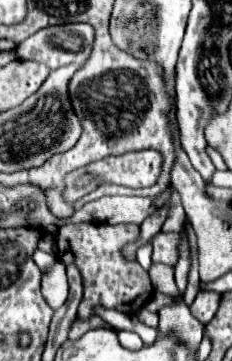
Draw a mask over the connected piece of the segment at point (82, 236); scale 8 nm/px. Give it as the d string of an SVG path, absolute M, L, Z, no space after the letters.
M84 222L84 224L72 224L72 226L62 226L56 235L56 256L62 260L66 266L76 264L82 272L82 280L84 280L84 298L82 304L78 308L78 316L80 318L88 318L94 314L92 306L100 304L104 308L116 308L124 314L136 314L150 298L150 276L146 270L142 270L140 264L128 264L122 256L120 250L124 244L136 240L138 236L138 226L134 224L122 224L122 226L110 226L110 224L96 224L96 222Z

